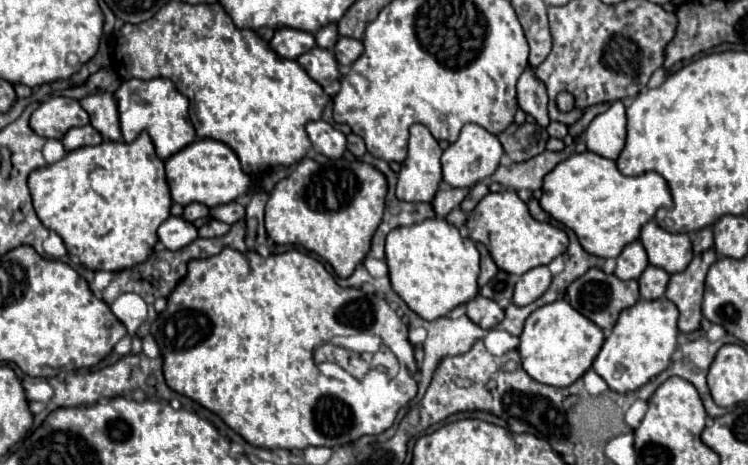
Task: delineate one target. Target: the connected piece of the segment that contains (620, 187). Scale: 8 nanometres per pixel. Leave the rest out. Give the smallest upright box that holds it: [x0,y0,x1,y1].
[539,150,673,258]

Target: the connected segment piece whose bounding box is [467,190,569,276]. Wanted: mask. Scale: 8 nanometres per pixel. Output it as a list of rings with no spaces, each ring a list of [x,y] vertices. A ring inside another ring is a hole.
[[[515,190],[489,192],[469,214],[467,228],[471,230],[471,238],[475,242],[483,242],[489,248],[493,260],[501,270],[517,276],[529,272],[535,266],[549,264],[569,246],[565,230],[549,222],[537,222],[535,218],[531,218],[527,204],[515,194]]]

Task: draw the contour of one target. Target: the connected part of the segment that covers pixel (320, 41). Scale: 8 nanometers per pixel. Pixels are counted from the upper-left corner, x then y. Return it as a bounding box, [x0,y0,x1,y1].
[315,24,339,50]

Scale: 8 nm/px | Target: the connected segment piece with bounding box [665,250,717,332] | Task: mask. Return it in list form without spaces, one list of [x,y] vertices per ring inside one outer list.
[[[713,250],[697,254],[687,270],[671,276],[665,296],[679,308],[679,330],[695,332],[701,326],[701,302],[703,302],[703,284],[709,266],[717,260]]]

